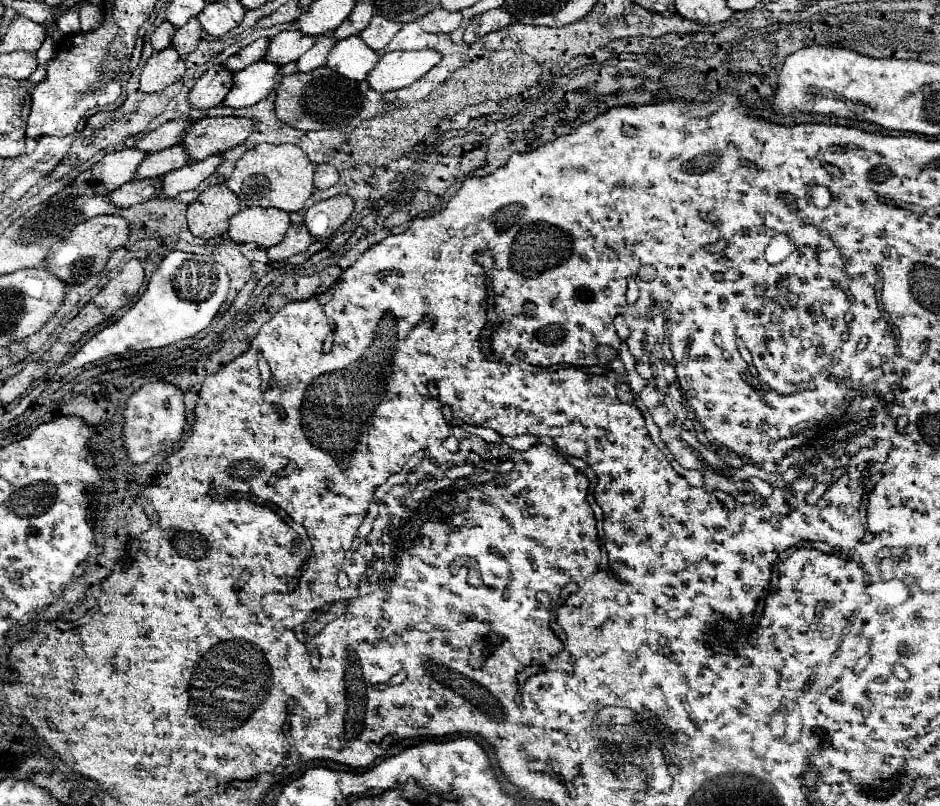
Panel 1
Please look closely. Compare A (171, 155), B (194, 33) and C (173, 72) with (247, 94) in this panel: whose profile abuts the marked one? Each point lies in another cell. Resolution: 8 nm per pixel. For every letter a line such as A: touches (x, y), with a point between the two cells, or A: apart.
A: apart
B: apart
C: apart

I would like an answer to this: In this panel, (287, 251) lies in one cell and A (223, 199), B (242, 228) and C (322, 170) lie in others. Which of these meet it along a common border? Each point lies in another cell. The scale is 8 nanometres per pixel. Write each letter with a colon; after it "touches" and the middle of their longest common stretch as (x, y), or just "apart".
A: apart
B: touches (282, 240)
C: apart

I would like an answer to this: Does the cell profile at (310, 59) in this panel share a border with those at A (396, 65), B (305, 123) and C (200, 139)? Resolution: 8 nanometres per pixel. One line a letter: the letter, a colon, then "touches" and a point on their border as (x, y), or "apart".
A: apart
B: touches (311, 70)
C: apart

